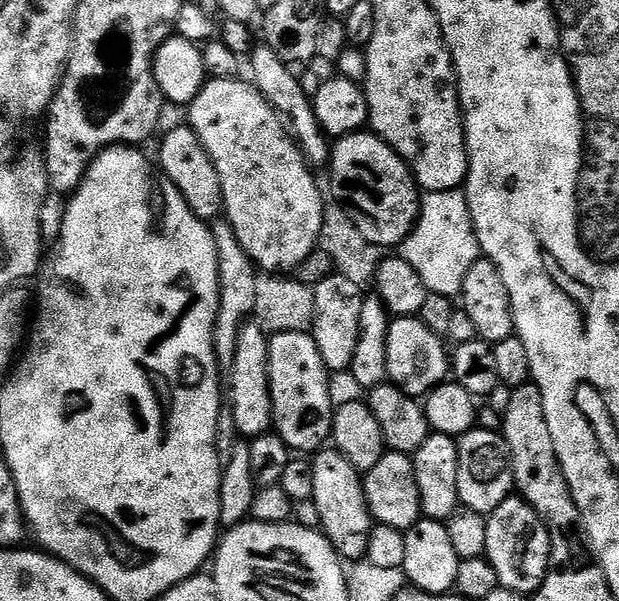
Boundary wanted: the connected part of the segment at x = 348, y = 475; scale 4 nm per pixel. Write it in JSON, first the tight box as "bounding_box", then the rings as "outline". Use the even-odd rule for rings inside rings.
{"bounding_box":[310,450,374,561],"outline":[[[335,450],[321,451],[313,460],[316,461],[310,464],[314,482],[312,500],[316,504],[316,516],[320,519],[319,527],[345,561],[363,561],[368,554],[368,536],[373,530],[374,521],[364,497],[361,473],[343,454]]]}

